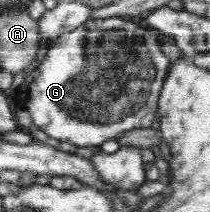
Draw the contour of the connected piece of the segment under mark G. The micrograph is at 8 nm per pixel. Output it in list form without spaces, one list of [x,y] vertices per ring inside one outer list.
[[[129,17],[88,19],[80,27],[58,36],[43,61],[31,71],[17,91],[19,104],[31,113],[34,125],[54,139],[76,146],[100,146],[132,129],[146,129],[158,121],[158,100],[170,73],[170,59],[160,50],[158,32],[142,28]]]

